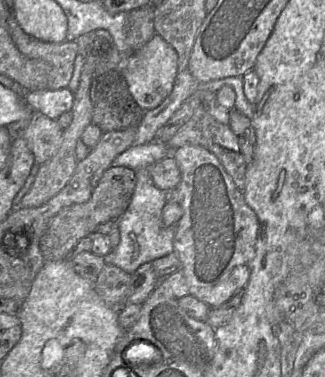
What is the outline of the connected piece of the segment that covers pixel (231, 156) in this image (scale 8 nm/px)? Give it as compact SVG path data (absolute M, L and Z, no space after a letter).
M203 105L194 111L192 117L167 142L167 146L171 152L186 145L201 146L213 153L231 177L236 187L243 192L246 183L247 163L240 152L236 136L229 125L224 125L216 121L205 110Z

